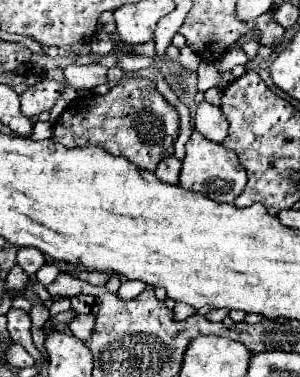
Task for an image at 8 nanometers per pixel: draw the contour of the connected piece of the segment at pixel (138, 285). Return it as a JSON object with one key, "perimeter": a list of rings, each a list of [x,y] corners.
{"perimeter":[[[128,280],[120,285],[117,294],[123,300],[131,300],[144,291],[147,286],[148,284],[140,282],[139,280]]]}

